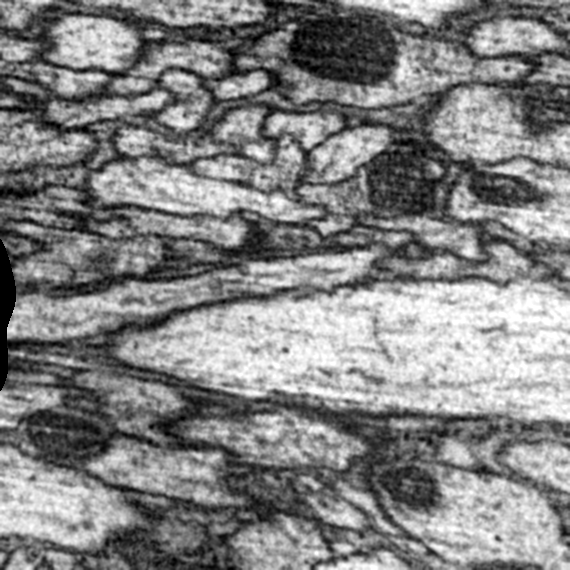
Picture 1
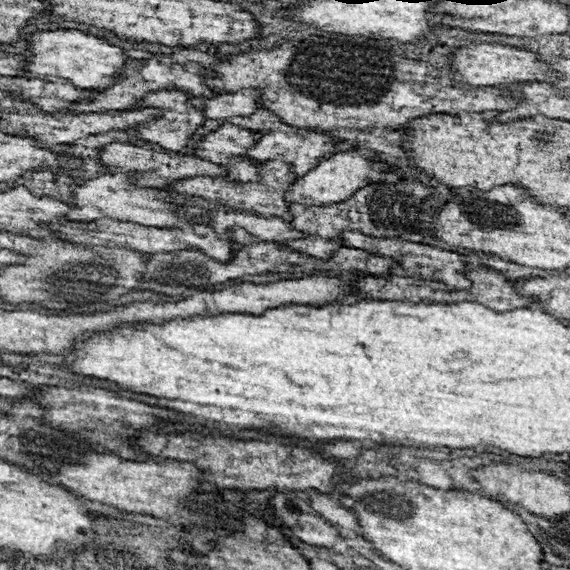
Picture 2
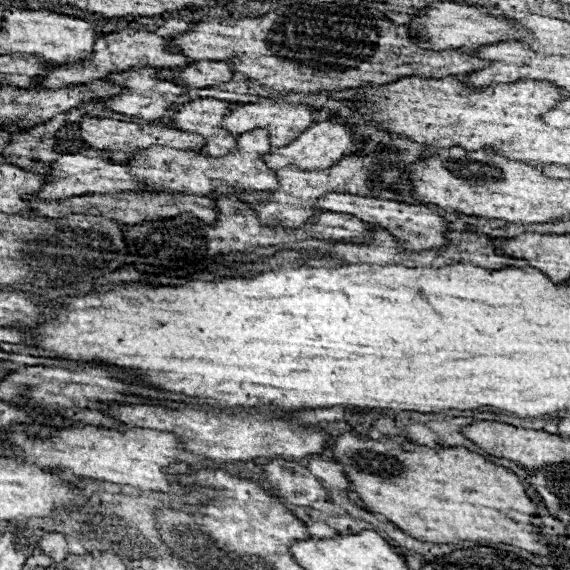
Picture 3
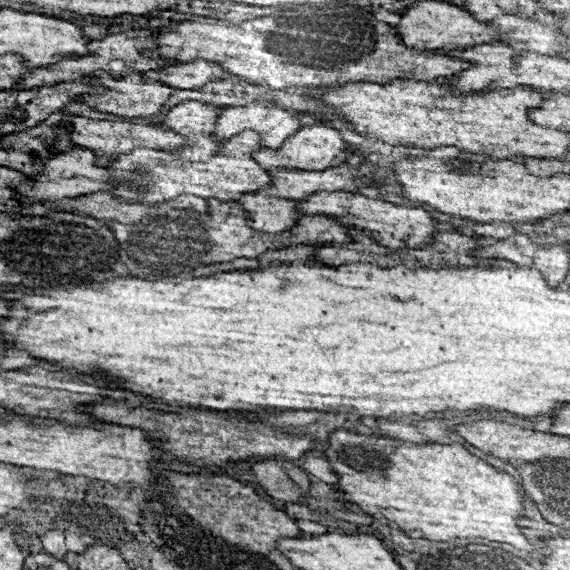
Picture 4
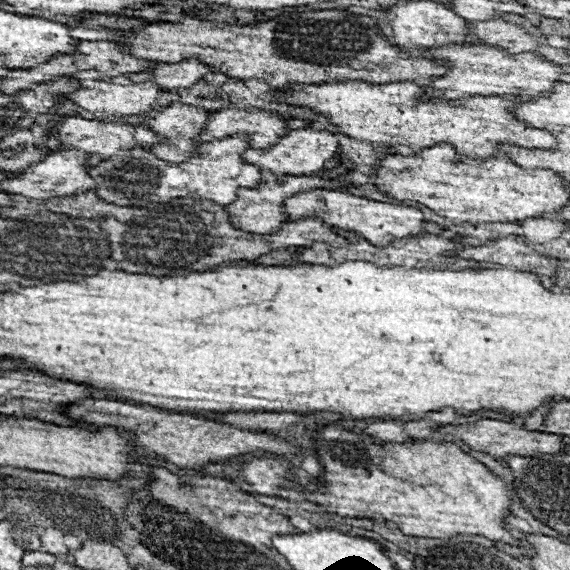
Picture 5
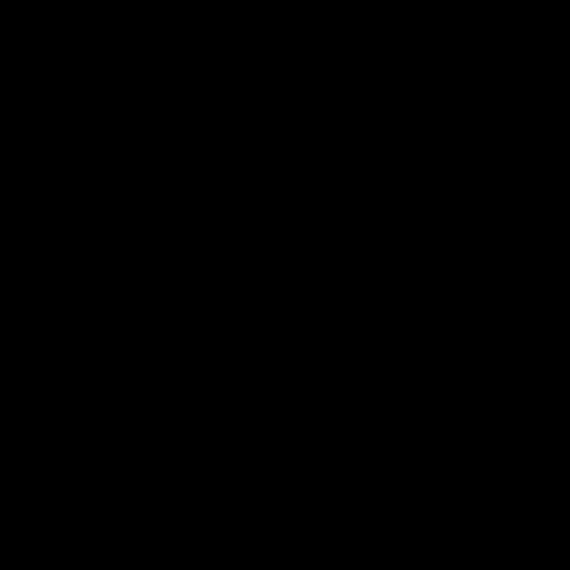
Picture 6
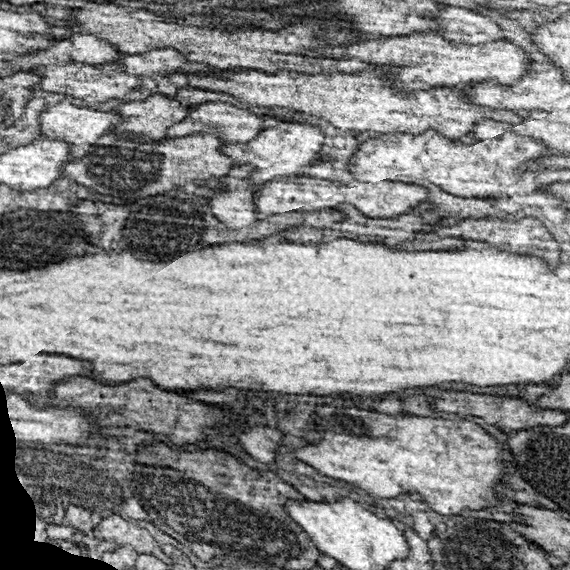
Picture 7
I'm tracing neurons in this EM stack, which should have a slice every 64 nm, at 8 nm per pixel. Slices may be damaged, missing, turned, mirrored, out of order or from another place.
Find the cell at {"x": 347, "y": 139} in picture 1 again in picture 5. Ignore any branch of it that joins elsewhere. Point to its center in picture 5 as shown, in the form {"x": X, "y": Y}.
{"x": 303, "y": 152}

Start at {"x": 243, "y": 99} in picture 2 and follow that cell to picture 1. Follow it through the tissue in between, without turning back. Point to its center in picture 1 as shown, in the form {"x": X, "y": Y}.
{"x": 246, "y": 85}

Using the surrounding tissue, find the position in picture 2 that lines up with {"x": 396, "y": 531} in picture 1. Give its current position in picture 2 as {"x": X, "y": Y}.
{"x": 385, "y": 554}

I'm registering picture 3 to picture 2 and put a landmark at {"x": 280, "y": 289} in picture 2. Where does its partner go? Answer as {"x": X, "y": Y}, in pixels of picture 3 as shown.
{"x": 275, "y": 256}

